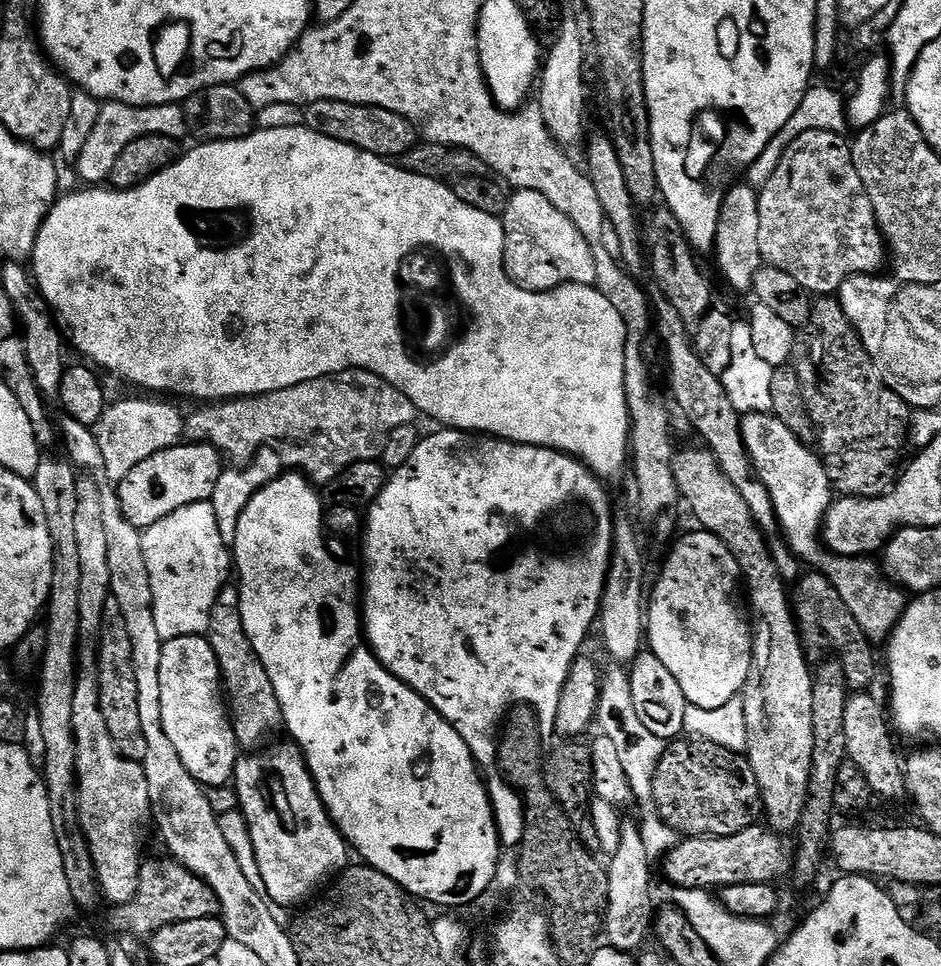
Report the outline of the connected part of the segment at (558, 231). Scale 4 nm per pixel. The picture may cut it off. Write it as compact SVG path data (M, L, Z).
M534 190L513 191L502 217L504 222L504 268L521 288L548 292L563 284L596 283L595 256L591 246L547 197Z

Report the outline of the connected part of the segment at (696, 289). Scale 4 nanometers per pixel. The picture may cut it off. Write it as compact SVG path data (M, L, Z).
M667 206L657 207L646 216L646 256L650 261L650 272L656 275L659 291L678 310L682 322L689 326L700 323L704 315L713 307L712 284L704 277L702 269L696 265L697 253L688 244L686 234L674 218L674 214Z

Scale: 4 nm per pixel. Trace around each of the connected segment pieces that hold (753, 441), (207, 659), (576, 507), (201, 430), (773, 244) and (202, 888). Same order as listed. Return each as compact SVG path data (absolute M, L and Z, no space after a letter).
M747 413L741 419L741 432L752 467L770 492L777 525L789 548L798 560L816 564L823 571L821 573L838 590L842 602L846 602L869 641L883 643L905 610L905 593L889 583L881 569L871 564L871 559L837 557L822 549L820 531L824 515L834 502L834 489L820 456L809 445L801 443L784 422L769 413Z
M186 635L164 641L161 665L158 670L159 685L161 687L161 713L163 732L174 745L182 764L201 787L228 785L233 781L237 762L240 757L240 747L236 735L232 730L231 717L227 711L222 695L222 681L217 655L210 646L207 637Z
M436 430L433 436L425 435L421 439L420 444L414 450L414 454L410 454L410 458L406 458L406 462L401 468L395 469L389 475L387 484L384 489L378 494L378 498L374 503L367 505L366 508L366 527L362 532L362 541L364 540L364 572L362 568L362 631L364 639L369 648L378 659L380 665L385 668L390 674L397 676L399 680L406 686L410 686L423 698L427 704L432 705L438 710L438 714L442 714L442 718L446 718L454 726L454 730L458 730L458 734L462 734L462 738L466 742L466 746L470 746L473 758L483 775L487 777L486 787L488 797L492 803L492 817L496 819L496 829L500 835L500 843L505 849L519 849L524 831L526 830L526 822L524 821L524 802L520 799L519 792L508 783L507 779L502 775L498 763L498 729L501 727L502 721L505 719L506 713L513 706L518 704L529 704L535 708L536 715L540 718L540 727L545 730L550 730L555 727L556 719L558 718L558 702L562 698L562 686L566 686L566 674L570 674L570 666L576 661L577 656L581 655L584 644L584 639L588 636L588 631L593 631L594 625L598 620L600 610L600 599L604 597L604 583L608 577L608 567L612 561L612 535L616 529L614 523L614 515L612 516L612 500L608 497L605 481L600 477L595 476L582 460L576 459L574 456L569 456L566 452L555 452L552 448L539 448L538 446L530 446L529 444L516 444L513 440L497 440L487 434L473 434L471 432L461 432L459 430Z
M360 368L330 374L326 378L314 378L298 386L286 386L286 390L212 402L197 408L200 408L197 412L184 416L184 436L189 441L214 445L221 456L236 466L247 464L260 448L274 446L289 469L307 476L316 486L327 486L330 481L341 476L346 469L358 462L380 460L390 434L394 434L398 426L416 424L418 420L414 402L410 402L406 394L390 386L390 382L378 378L378 374L364 372Z
M810 130L808 133L802 134L797 141L789 146L778 164L778 168L771 175L770 180L759 189L758 217L759 217L759 233L758 241L761 246L761 258L763 263L770 268L782 270L785 274L790 274L790 278L794 278L799 282L810 294L836 294L839 293L840 287L847 282L849 276L859 276L861 274L876 274L881 270L884 260L886 264L886 241L884 233L880 231L880 223L876 220L874 214L874 206L870 202L870 198L866 194L866 186L862 182L862 178L858 174L858 170L854 166L854 158L852 157L852 149L849 141L838 132L827 132L826 130Z
M168 858L157 864L145 863L140 870L140 885L136 897L125 904L117 904L108 916L108 928L124 936L151 938L158 930L178 922L190 922L194 918L216 916L220 903L216 896L194 873L186 870L175 860Z

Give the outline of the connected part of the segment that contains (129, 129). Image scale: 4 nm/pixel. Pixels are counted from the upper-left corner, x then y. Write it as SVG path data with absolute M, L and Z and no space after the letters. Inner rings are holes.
M101 103L98 123L90 134L82 154L74 162L76 172L88 186L100 186L111 177L114 162L122 155L122 150L134 142L134 138L142 138L150 134L162 134L166 138L183 141L184 135L189 135L188 119L183 107L179 104L163 104L162 106L126 106L125 104Z

